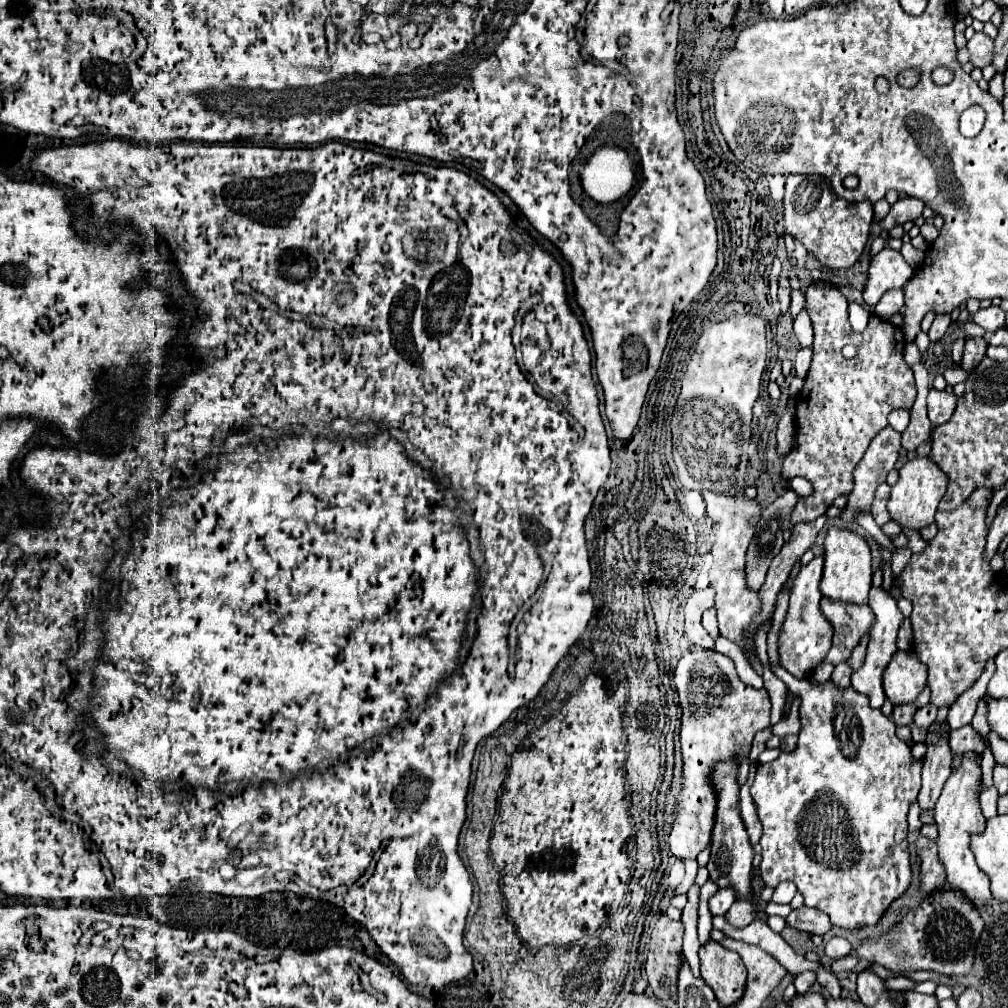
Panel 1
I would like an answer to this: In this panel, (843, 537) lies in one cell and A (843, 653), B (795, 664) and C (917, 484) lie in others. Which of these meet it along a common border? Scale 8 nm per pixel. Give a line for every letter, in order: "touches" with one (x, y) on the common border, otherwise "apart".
A: touches (844, 601)
B: touches (821, 577)
C: apart

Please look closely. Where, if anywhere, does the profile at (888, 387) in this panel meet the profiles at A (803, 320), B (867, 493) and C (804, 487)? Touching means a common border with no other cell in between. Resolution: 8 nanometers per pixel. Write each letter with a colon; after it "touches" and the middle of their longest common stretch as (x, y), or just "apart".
A: touches (811, 325)
B: touches (862, 458)
C: touches (807, 480)

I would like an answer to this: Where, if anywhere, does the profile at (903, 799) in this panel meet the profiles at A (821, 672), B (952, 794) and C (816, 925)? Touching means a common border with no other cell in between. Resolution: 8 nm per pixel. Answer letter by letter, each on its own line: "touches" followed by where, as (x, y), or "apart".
A: touches (817, 683)
B: apart
C: touches (821, 910)

